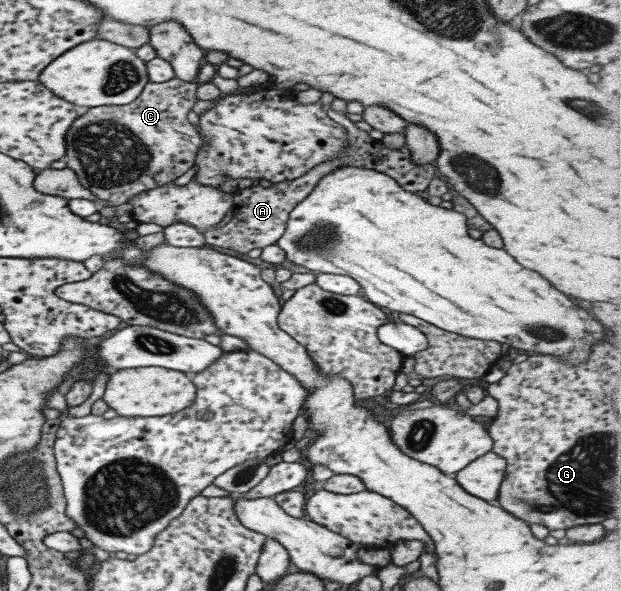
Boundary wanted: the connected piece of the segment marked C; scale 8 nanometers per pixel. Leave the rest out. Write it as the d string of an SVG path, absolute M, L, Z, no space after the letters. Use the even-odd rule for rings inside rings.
M178 77L166 82L150 82L143 88L135 101L122 106L103 106L83 109L80 118L72 122L66 134L67 168L72 169L79 183L99 199L118 206L158 186L173 182L195 164L196 153L202 145L198 130L188 121L188 112L196 104L196 90L200 82L184 81Z

